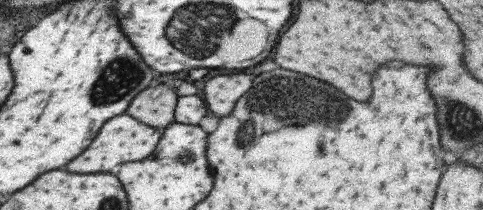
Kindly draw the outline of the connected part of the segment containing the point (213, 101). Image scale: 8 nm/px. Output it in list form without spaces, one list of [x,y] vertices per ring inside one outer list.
[[[248,74],[216,75],[202,82],[205,106],[216,117],[228,116],[236,100],[250,88]]]

